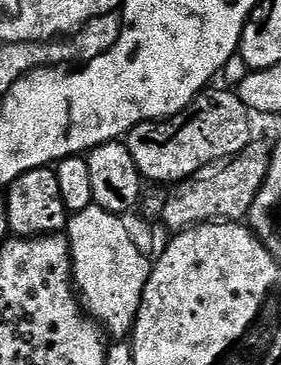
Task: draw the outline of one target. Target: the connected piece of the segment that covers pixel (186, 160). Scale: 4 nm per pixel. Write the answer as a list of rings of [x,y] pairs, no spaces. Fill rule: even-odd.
[[[206,89],[193,98],[193,104],[177,115],[168,119],[159,119],[148,123],[140,123],[127,136],[129,152],[135,157],[135,165],[141,170],[142,176],[153,183],[169,183],[178,185],[200,176],[204,167],[212,168],[218,161],[228,161],[237,155],[254,138],[251,112],[241,100],[240,94],[233,89],[213,91]]]

